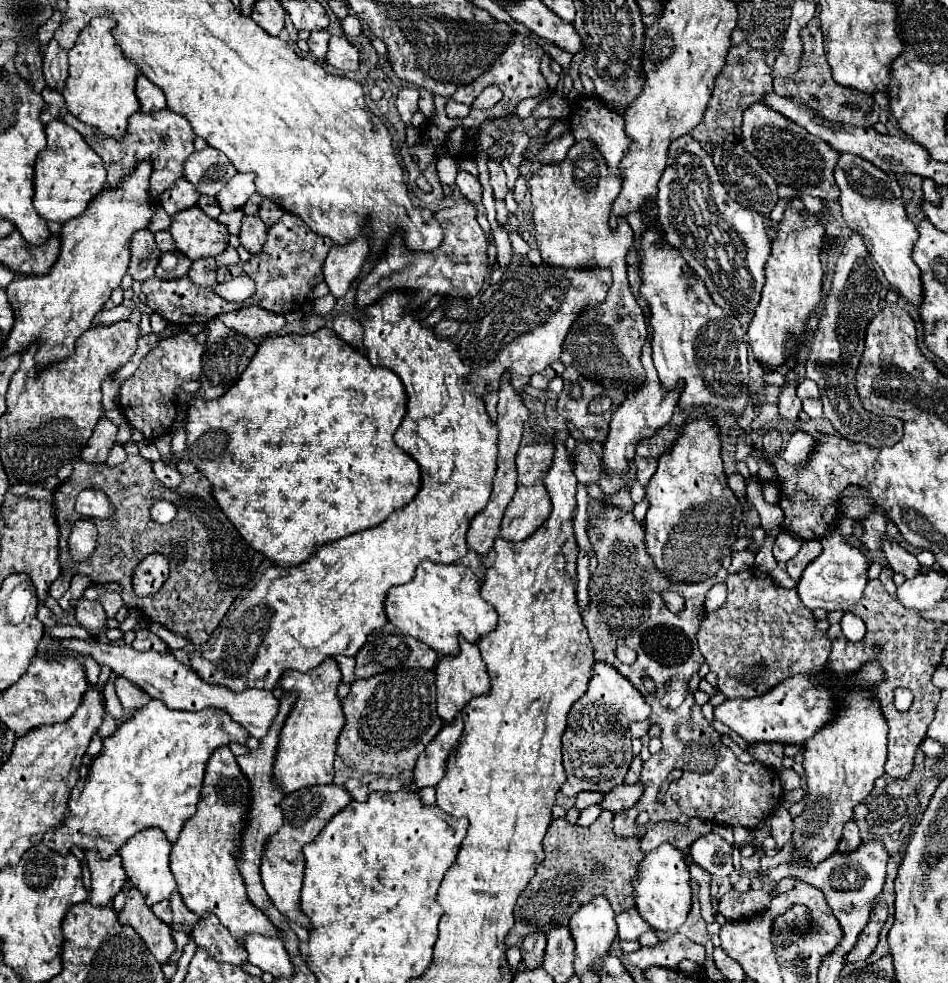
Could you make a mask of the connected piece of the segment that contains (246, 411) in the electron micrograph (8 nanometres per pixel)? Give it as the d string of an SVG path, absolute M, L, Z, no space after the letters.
M323 327L311 335L267 337L259 343L257 353L253 355L241 379L231 387L231 391L227 391L227 395L223 395L223 399L215 399L215 401L191 399L189 401L187 451L185 453L187 453L187 459L195 463L197 469L211 481L213 495L219 507L229 517L229 521L235 525L235 529L243 535L243 539L251 543L251 547L261 551L267 559L271 559L275 565L291 567L291 565L299 565L307 561L325 543L343 539L351 533L383 523L393 511L409 505L415 499L415 495L421 489L421 467L411 455L399 449L393 439L405 413L407 413L407 393L405 393L401 379L387 367L371 365L365 353L351 347L349 343L343 343L343 339L339 339L333 329Z

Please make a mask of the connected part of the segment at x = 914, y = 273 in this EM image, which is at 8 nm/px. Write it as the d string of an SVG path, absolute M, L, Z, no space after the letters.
M841 153L841 159L835 167L835 183L841 189L841 211L851 229L861 231L867 251L879 263L889 285L915 309L923 303L923 283L921 271L915 265L911 251L917 241L917 227L907 217L903 205L903 189L899 183L891 183L887 173L877 169L873 163L855 157L851 153Z

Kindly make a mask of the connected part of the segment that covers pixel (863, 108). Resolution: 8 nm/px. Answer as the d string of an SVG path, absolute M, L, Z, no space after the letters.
M809 23L807 27L803 27L801 39L803 39L803 57L801 57L799 71L783 85L775 83L775 93L781 97L799 99L807 107L811 107L819 117L823 117L831 123L853 125L853 127L873 127L879 121L879 111L881 111L879 105L875 105L875 101L869 93L861 93L861 91L855 91L853 87L845 87L845 85L839 85L837 81L833 81L831 67L829 67L829 63L825 59L825 51L823 51L821 27Z

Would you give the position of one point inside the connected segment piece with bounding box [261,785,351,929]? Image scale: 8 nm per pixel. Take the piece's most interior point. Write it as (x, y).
(307, 811)

